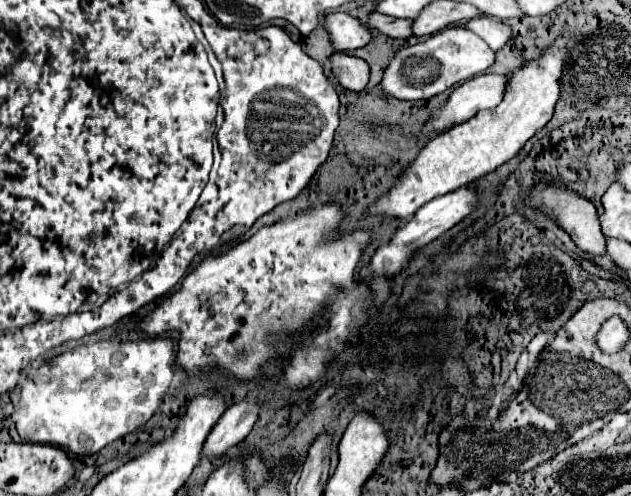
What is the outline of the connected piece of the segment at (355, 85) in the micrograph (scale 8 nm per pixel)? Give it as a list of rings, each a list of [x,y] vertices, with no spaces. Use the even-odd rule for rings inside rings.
[[[334,53],[330,57],[330,65],[332,65],[332,77],[338,81],[338,85],[342,85],[344,89],[350,91],[362,91],[368,83],[368,63],[346,55],[346,53]]]

